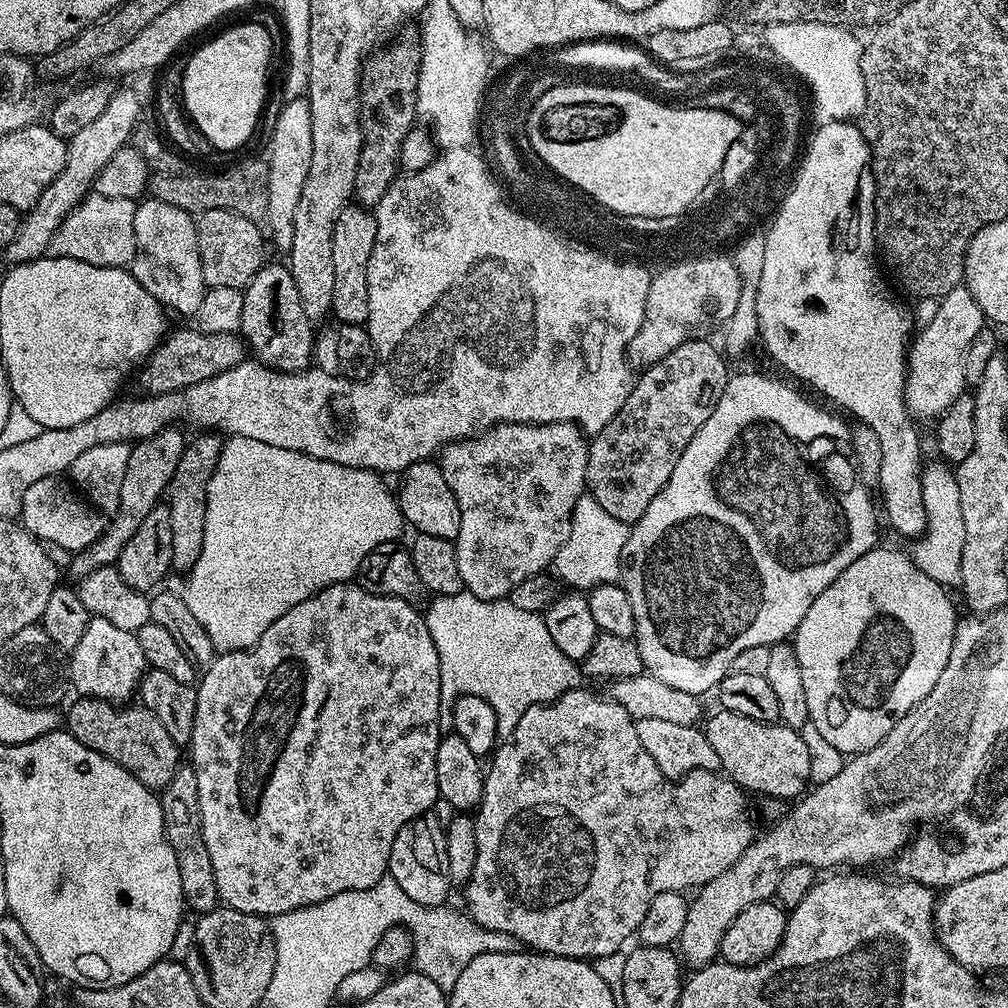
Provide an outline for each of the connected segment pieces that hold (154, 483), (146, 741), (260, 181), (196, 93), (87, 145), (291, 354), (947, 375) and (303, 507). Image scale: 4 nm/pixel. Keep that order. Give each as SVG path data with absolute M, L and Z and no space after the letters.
M176 426L163 428L158 434L145 440L135 441L131 445L130 462L126 462L126 475L122 478L120 508L107 521L104 533L93 544L73 555L70 569L73 581L84 580L99 568L113 567L122 554L122 546L126 546L126 542L130 542L130 538L134 538L134 530L138 530L138 526L142 526L142 518L146 518L146 514L150 514L150 510L154 510L156 505L161 503L168 484L174 478L174 472L186 445L186 437L184 438L178 429L179 427Z
M80 696L69 706L68 716L66 712L66 731L90 750L101 752L106 758L119 762L127 772L134 774L134 778L138 778L138 782L153 790L163 790L182 767L181 749L174 738L166 734L166 726L158 722L149 708L128 707L132 706L121 706L93 696Z
M263 159L240 160L225 172L195 172L189 170L182 174L152 172L148 177L147 195L158 202L170 202L178 210L199 214L206 210L230 210L257 222L266 216L266 194L268 165Z
M236 24L221 36L208 40L184 66L184 108L202 134L219 152L232 152L240 148L256 132L260 111L264 108L264 91L268 88L268 59L272 56L272 36L260 24Z
M117 90L110 98L106 110L102 110L102 115L96 121L90 122L90 126L78 130L78 134L74 134L72 139L67 141L66 166L62 166L62 174L58 174L58 178L54 178L54 182L50 182L50 186L42 190L42 198L38 198L36 205L23 213L18 234L6 250L9 265L38 260L48 252L50 238L54 238L64 219L93 191L102 166L106 166L106 162L110 162L110 158L114 158L114 154L118 154L118 150L129 143L141 119L139 116L139 98L132 92Z
M265 263L243 289L239 335L243 336L251 355L267 368L277 368L279 372L303 372L314 360L314 324L306 310L302 310L302 298L298 298L292 269L280 264Z
M961 286L950 290L940 300L938 314L915 333L906 353L904 405L913 417L939 418L958 397L965 395L964 355L974 342L974 334L986 327L978 302Z
M228 436L223 441L223 448L217 460L216 469L208 482L208 497L206 498L205 512L205 542L202 544L202 552L194 566L186 573L188 581L184 589L179 589L179 596L186 606L190 606L194 618L202 622L206 634L210 634L210 642L216 648L217 653L242 652L252 648L266 634L266 626L274 626L286 610L298 606L306 598L318 594L323 588L331 584L342 584L351 581L357 575L362 566L362 558L374 550L374 546L382 546L382 542L391 540L399 541L400 531L406 528L404 515L400 513L400 505L397 497L388 493L388 488L383 484L381 473L369 472L366 468L351 468L342 466L338 462L319 460L313 456L307 456L294 450L286 450L278 446L266 446L266 442L254 442L254 438L242 438L241 436Z

